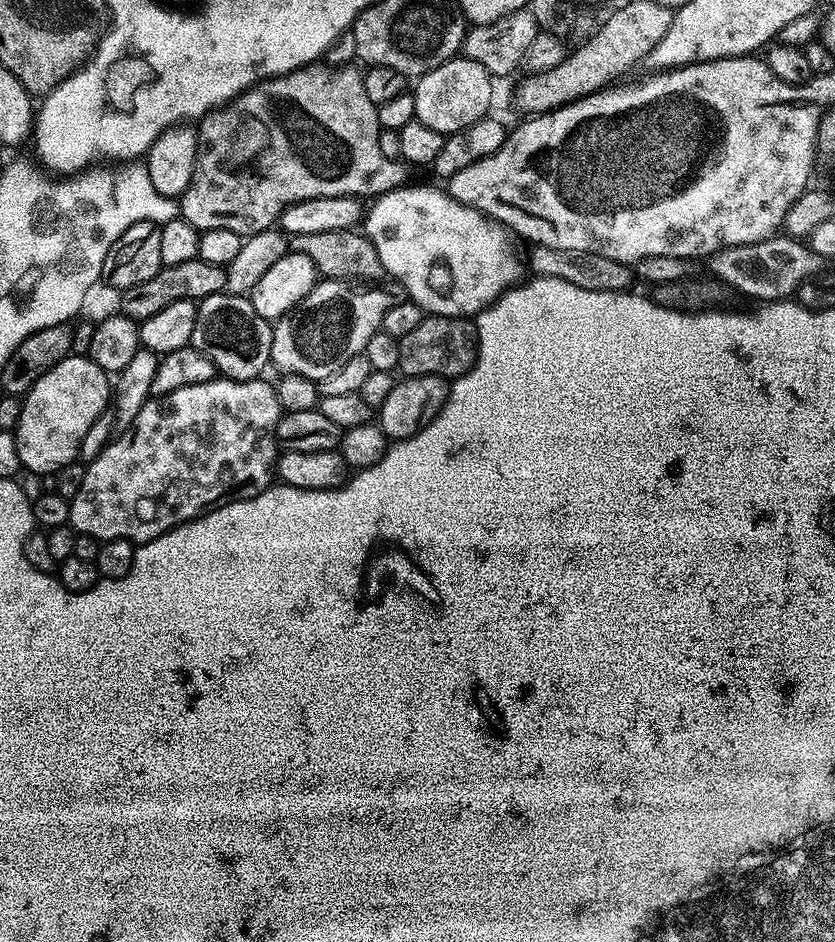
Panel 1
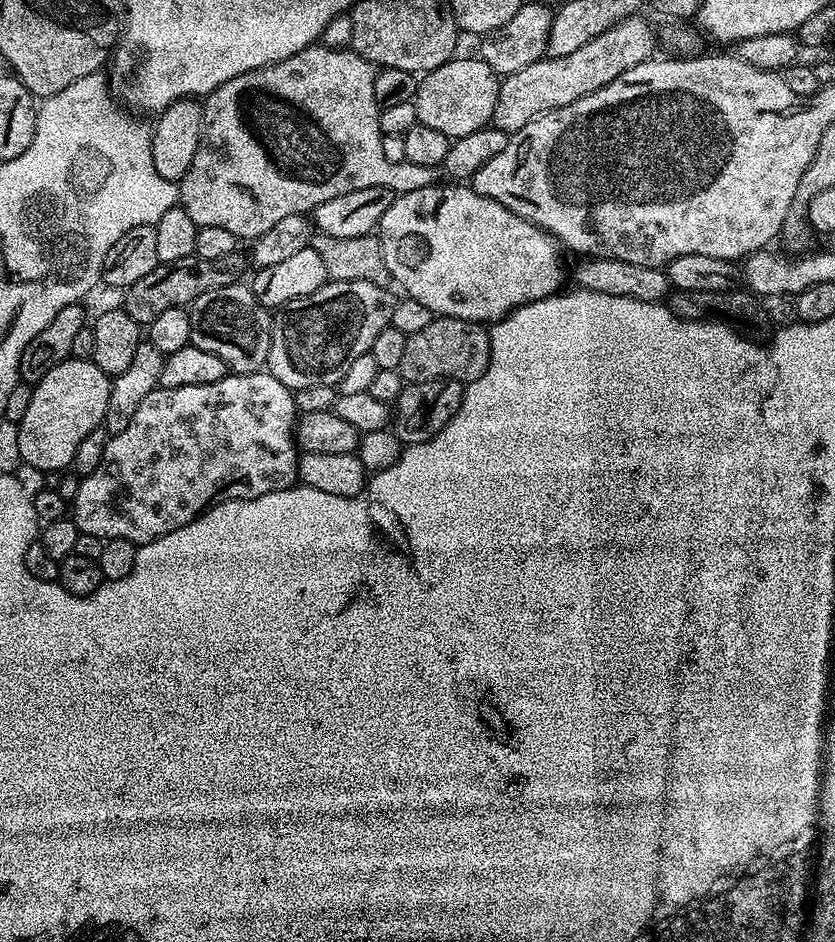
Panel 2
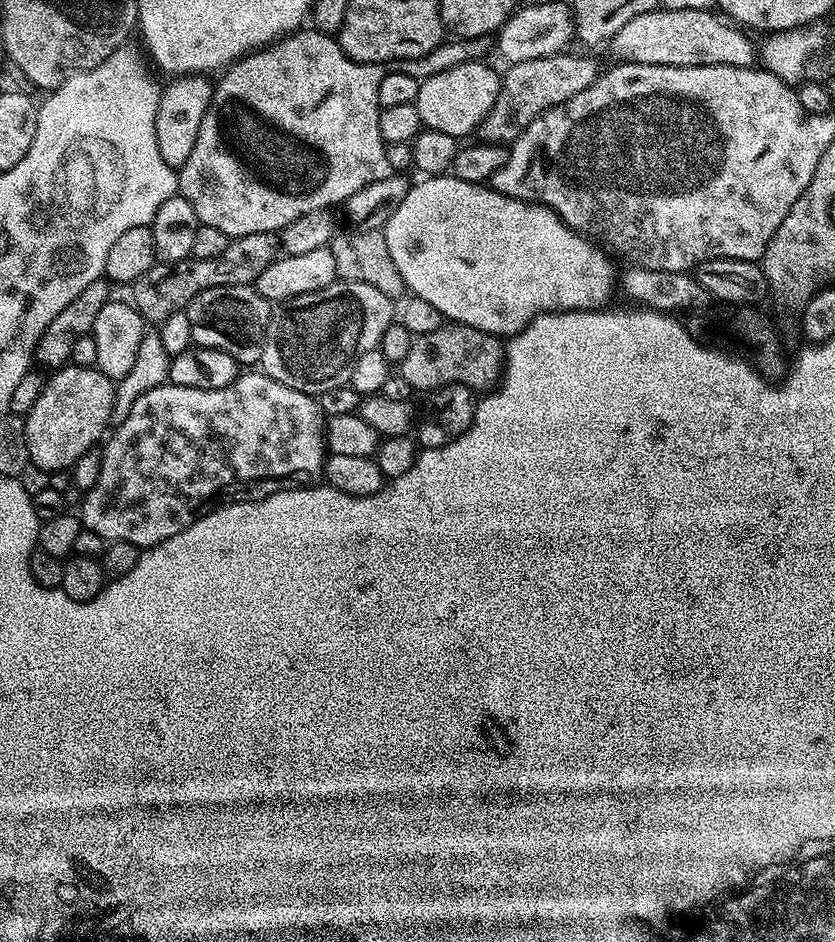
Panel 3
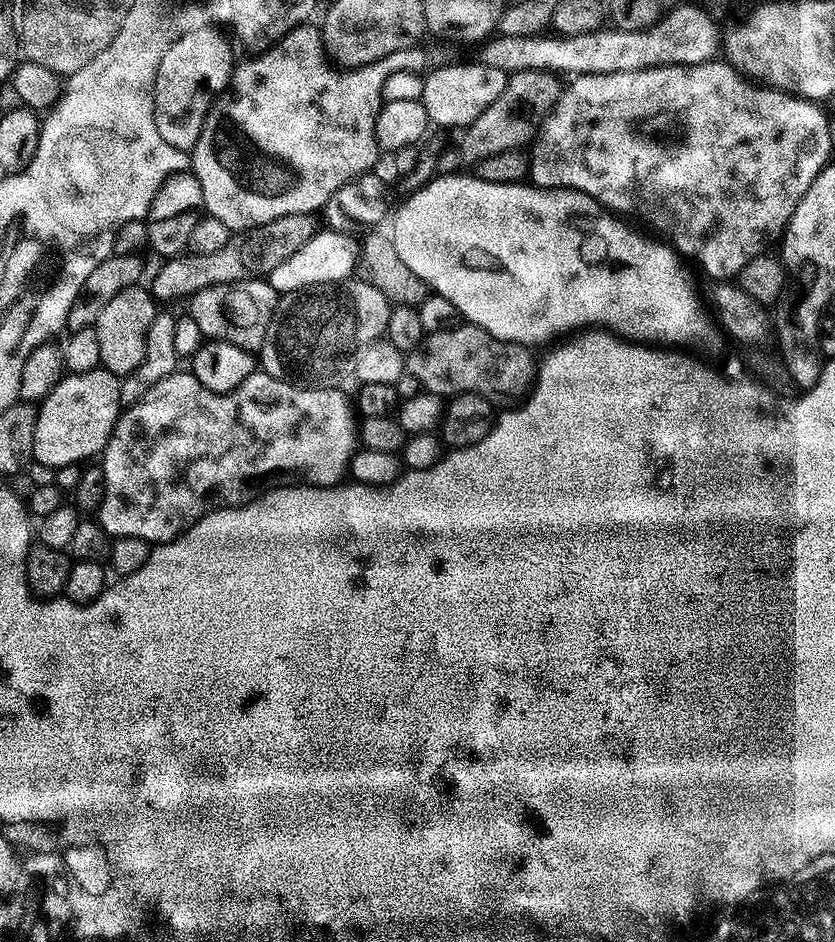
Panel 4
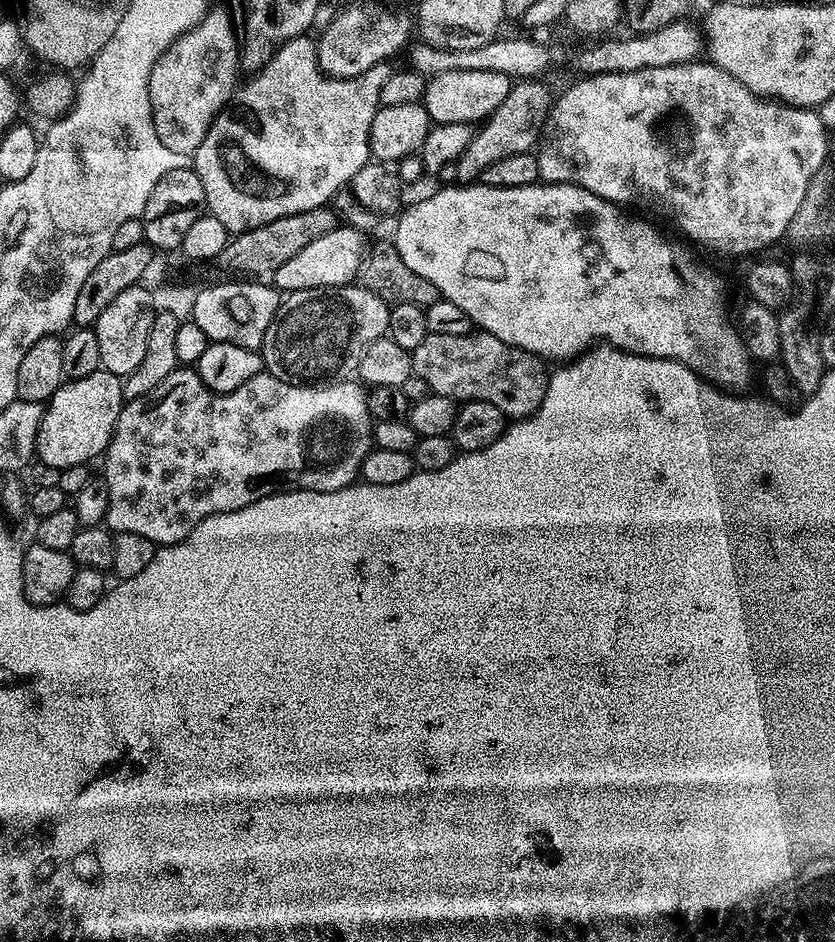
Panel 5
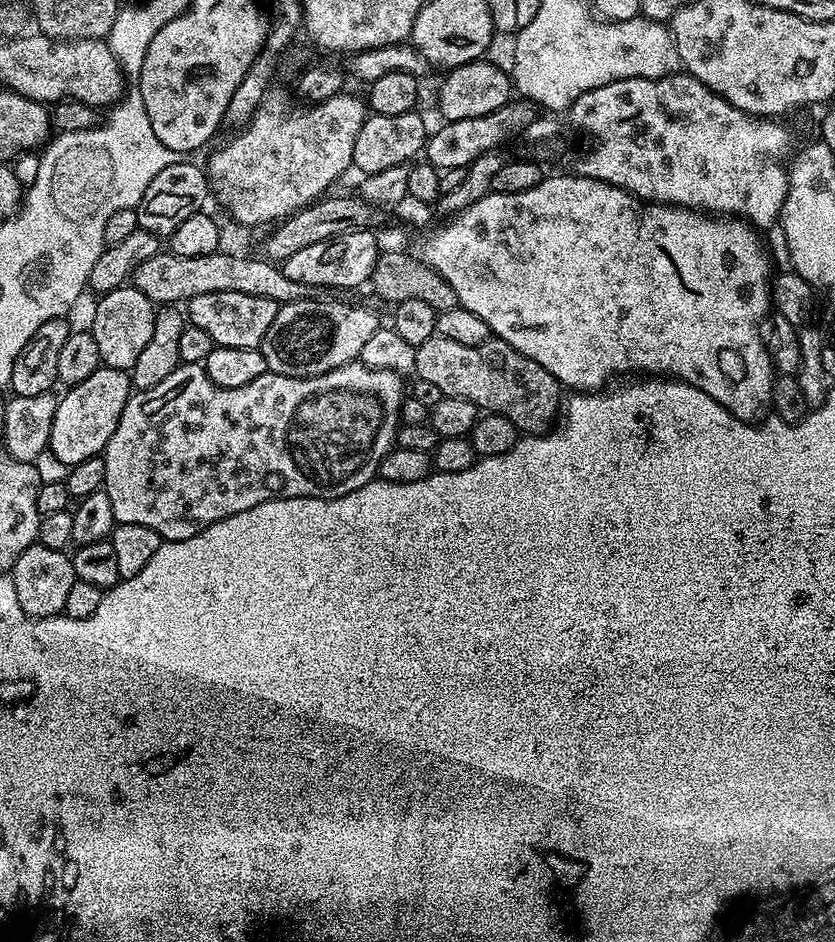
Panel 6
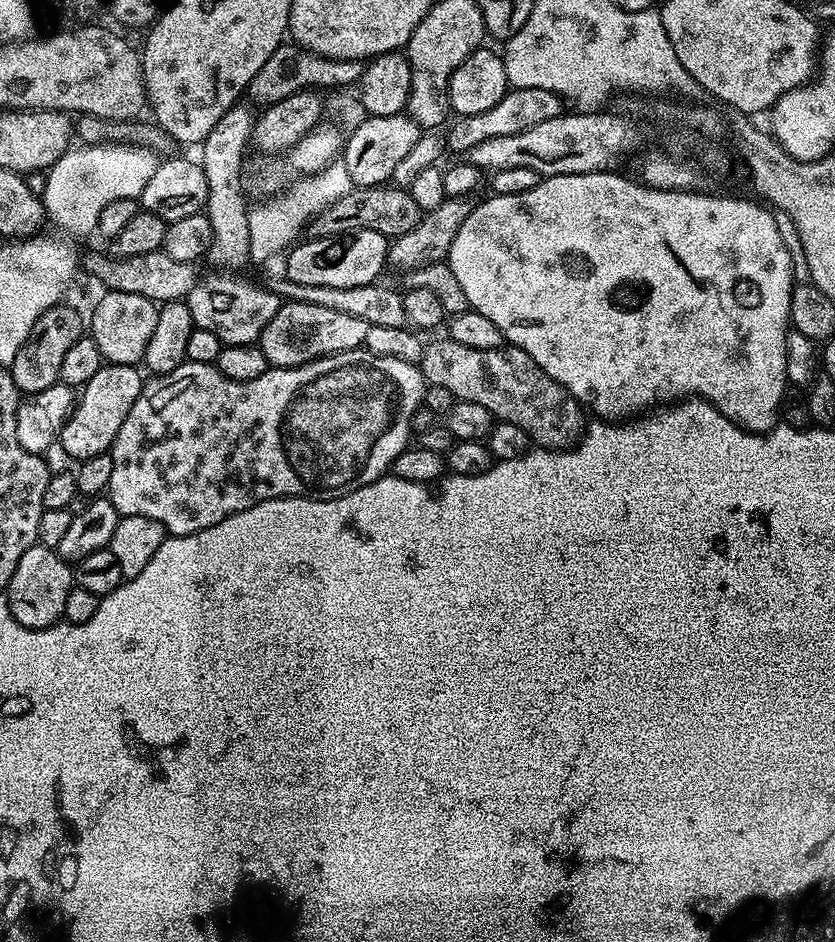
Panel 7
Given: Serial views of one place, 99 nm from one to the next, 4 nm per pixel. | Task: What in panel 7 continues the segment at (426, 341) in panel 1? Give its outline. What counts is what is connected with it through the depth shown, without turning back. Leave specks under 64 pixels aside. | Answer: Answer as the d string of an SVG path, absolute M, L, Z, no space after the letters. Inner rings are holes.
M441 338L433 344L425 343L418 367L428 384L446 386L456 400L478 402L478 406L486 406L497 421L526 430L533 445L549 450L575 448L586 431L586 412L580 401L550 378L521 348L470 350L458 342Z

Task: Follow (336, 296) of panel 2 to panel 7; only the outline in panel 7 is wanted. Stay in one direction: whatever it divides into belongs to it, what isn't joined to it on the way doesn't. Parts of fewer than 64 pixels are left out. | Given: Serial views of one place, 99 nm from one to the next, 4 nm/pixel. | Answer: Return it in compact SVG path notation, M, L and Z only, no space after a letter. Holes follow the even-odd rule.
M284 302L262 330L258 347L266 354L271 367L297 368L311 360L317 360L319 356L361 347L367 329L366 321L352 314L339 313L338 310L314 304Z

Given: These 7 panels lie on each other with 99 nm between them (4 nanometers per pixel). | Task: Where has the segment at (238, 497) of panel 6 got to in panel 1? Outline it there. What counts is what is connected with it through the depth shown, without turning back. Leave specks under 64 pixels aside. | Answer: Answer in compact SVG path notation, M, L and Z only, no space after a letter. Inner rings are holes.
M217 378L210 382L202 382L198 386L182 386L182 390L174 390L174 394L165 396L152 396L138 410L138 418L115 438L109 440L108 444L98 454L95 460L87 465L84 477L80 480L80 489L76 492L76 497L71 497L68 505L68 524L75 528L82 536L93 536L95 540L101 542L106 540L131 540L133 544L139 546L145 544L147 540L153 540L166 534L174 526L184 524L195 516L203 516L205 512L217 507L221 502L232 497L243 498L245 496L257 496L270 487L271 476L274 476L274 452L272 456L272 446L274 447L274 429L282 415L282 409L276 389L271 383L267 384L264 378L254 380L225 380Z

